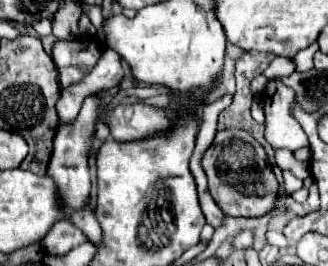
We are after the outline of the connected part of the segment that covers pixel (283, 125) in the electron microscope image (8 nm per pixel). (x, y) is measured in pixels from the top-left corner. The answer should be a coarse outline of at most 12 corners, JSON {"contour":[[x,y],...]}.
{"contour":[[279,79],[261,95],[265,139],[273,149],[309,145],[291,115],[295,91]]}

